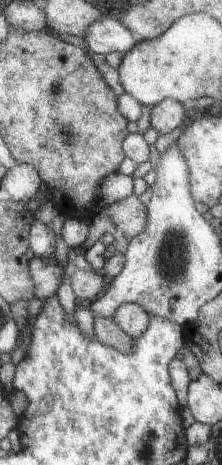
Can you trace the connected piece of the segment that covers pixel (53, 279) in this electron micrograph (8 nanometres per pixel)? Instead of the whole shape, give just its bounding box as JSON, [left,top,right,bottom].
[30,256,63,300]

